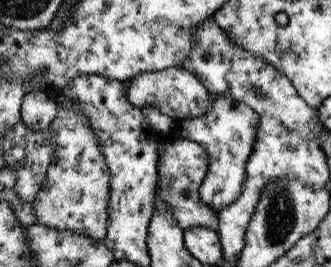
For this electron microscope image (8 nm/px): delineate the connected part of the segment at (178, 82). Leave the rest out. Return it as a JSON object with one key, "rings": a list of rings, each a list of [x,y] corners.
{"rings":[[[180,66],[142,72],[142,74],[131,78],[130,81],[128,99],[133,106],[138,108],[157,107],[162,110],[162,113],[166,113],[176,121],[188,119],[191,116],[202,116],[206,110],[210,109],[212,95],[209,90],[206,90],[201,80],[193,72],[188,72]]]}

